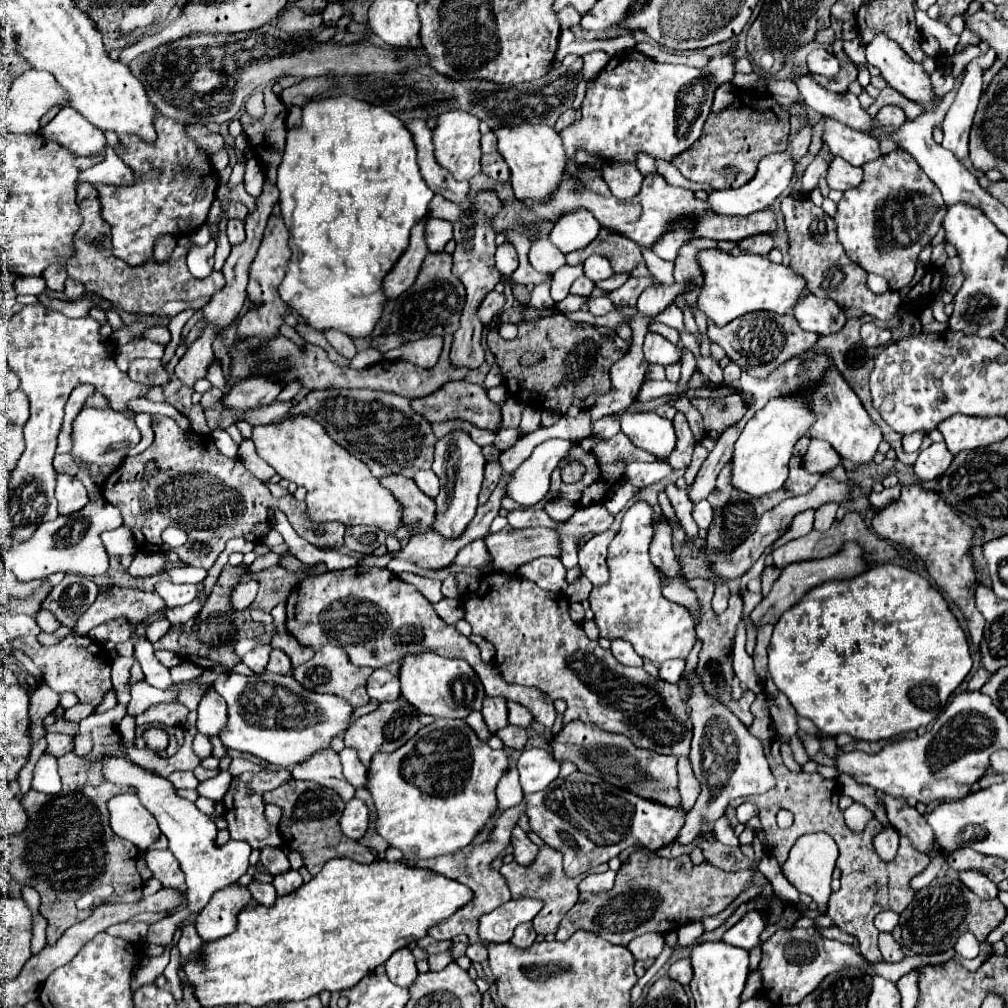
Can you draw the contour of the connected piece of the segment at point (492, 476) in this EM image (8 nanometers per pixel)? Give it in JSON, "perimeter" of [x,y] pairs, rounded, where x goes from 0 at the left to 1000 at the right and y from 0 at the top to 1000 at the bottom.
{"perimeter":[[[485,458],[481,462],[481,474],[479,474],[479,482],[477,482],[477,490],[475,490],[475,496],[485,496],[487,488],[491,486],[495,474],[499,470],[499,464],[495,458]]]}

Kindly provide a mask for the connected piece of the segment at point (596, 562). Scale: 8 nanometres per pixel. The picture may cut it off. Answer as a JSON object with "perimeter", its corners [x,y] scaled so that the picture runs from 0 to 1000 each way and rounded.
{"perimeter":[[[608,526],[596,528],[584,536],[584,542],[578,542],[574,546],[574,563],[578,571],[582,571],[590,581],[596,581],[604,575],[604,565],[602,565],[602,542],[610,534]]]}

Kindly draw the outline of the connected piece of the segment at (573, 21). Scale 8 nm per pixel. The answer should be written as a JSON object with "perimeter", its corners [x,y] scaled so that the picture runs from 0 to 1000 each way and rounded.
{"perimeter":[[[561,6],[561,8],[554,13],[554,19],[557,28],[561,30],[561,28],[568,28],[568,26],[574,25],[576,16],[568,6]]]}

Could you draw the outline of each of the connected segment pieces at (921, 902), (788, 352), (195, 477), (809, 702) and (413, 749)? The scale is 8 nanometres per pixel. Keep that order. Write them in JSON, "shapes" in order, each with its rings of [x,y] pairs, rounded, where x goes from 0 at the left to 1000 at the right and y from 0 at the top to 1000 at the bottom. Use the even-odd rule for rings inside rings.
{"shapes":[[[[938,859],[930,871],[912,883],[904,897],[892,907],[892,919],[896,923],[896,937],[914,948],[924,948],[924,944],[939,944],[939,929],[951,931],[955,925],[963,925],[971,935],[975,935],[999,909],[997,899],[991,893],[971,893],[953,873],[951,865]]],[[[751,310],[751,312],[739,312],[735,315],[729,315],[727,319],[719,323],[709,323],[705,317],[701,319],[701,333],[705,339],[713,341],[725,359],[729,359],[733,365],[741,365],[741,371],[745,373],[759,373],[767,369],[773,361],[779,357],[795,351],[797,347],[805,345],[811,339],[811,331],[799,329],[789,313],[773,313],[773,312],[763,312],[763,310]]],[[[160,413],[154,415],[152,427],[152,440],[134,452],[134,470],[110,470],[100,484],[104,496],[120,506],[124,522],[134,524],[132,528],[138,536],[136,544],[142,548],[169,546],[162,540],[160,528],[166,522],[178,522],[186,528],[186,539],[172,546],[182,560],[207,565],[225,536],[241,532],[243,536],[259,538],[267,526],[267,506],[271,500],[271,492],[265,482],[243,466],[239,456],[229,456],[217,450],[209,433],[201,433],[191,427],[182,429],[174,417]],[[148,458],[154,458],[158,468],[142,480],[144,462]],[[191,538],[209,540],[209,548],[189,548]]],[[[868,560],[858,569],[852,569],[842,575],[820,575],[809,583],[805,583],[787,603],[779,605],[775,613],[769,619],[765,639],[763,639],[763,667],[767,671],[769,681],[781,688],[785,700],[793,710],[803,712],[814,726],[822,730],[830,728],[842,728],[852,734],[882,734],[896,726],[910,724],[912,720],[920,720],[926,716],[932,706],[939,700],[939,694],[943,687],[957,675],[957,671],[963,665],[963,651],[959,641],[959,631],[955,623],[951,621],[951,615],[941,605],[941,599],[934,591],[932,585],[928,585],[912,567],[906,567],[896,562],[888,560]]],[[[432,714],[420,720],[404,738],[392,746],[374,746],[366,760],[366,786],[372,792],[376,808],[374,825],[392,841],[402,847],[402,853],[432,851],[447,847],[463,837],[483,819],[485,812],[493,804],[491,782],[499,766],[503,764],[503,746],[489,744],[483,736],[477,736],[461,714]]]]}

